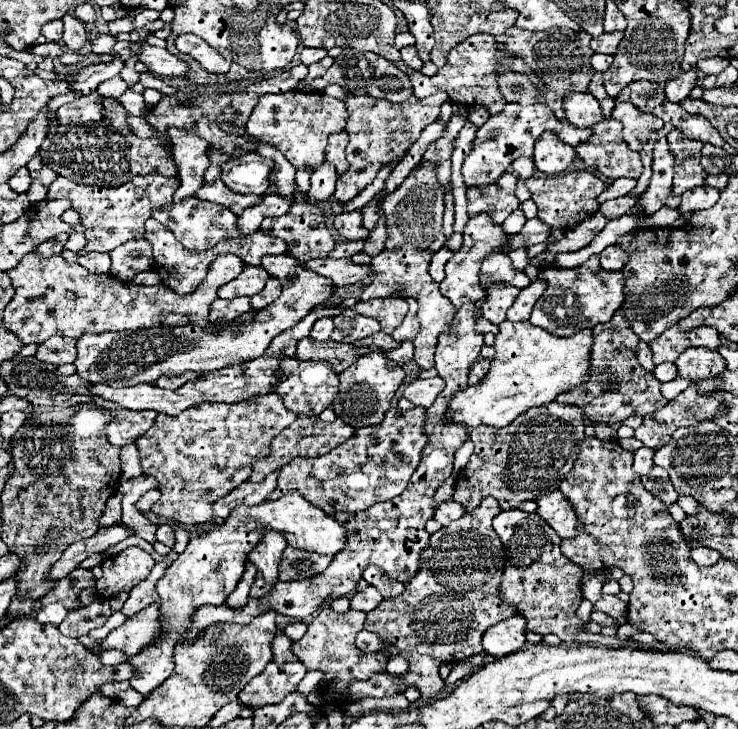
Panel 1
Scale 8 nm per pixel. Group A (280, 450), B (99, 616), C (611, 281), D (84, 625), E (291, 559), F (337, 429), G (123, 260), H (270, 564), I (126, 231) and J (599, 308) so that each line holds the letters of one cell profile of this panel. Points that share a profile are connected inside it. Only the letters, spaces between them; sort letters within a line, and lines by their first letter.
A F
B D
C J
E
G
H
I

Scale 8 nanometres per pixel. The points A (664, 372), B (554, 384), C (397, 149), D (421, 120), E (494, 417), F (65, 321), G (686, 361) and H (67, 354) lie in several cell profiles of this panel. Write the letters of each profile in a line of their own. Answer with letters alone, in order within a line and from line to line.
A
B E
C D
F
G
H

